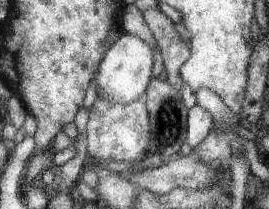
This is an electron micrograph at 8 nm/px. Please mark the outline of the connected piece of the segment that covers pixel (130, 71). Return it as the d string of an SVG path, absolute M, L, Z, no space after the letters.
M124 32L115 43L106 50L102 61L98 63L96 76L97 96L104 96L119 104L134 101L144 95L146 86L152 78L153 48L138 36Z

